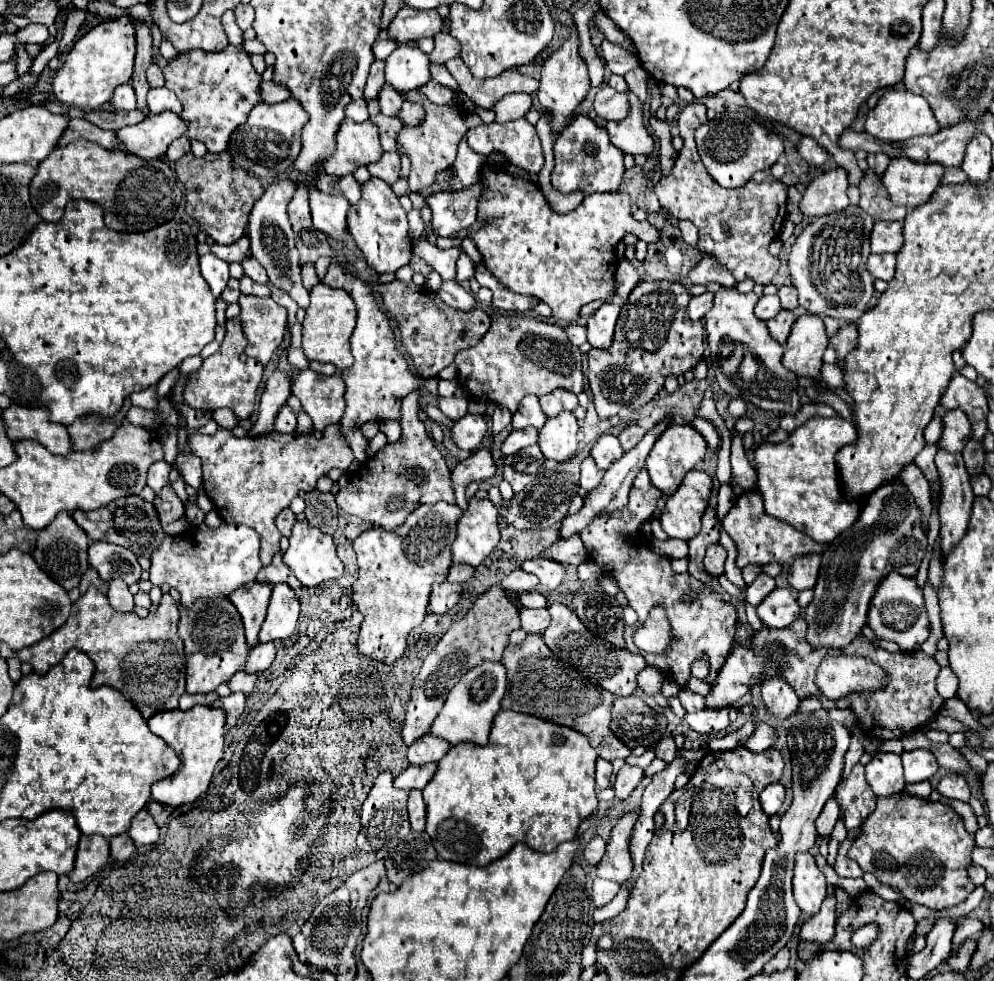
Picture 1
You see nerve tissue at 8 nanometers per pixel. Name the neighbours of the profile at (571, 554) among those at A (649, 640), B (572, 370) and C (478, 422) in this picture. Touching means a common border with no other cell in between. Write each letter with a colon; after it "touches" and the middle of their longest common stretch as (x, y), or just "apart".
A: apart
B: apart
C: apart

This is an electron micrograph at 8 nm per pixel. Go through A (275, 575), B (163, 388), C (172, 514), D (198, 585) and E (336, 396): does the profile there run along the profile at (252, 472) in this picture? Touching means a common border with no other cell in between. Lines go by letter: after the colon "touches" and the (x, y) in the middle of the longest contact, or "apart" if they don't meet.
A: touches (272, 558)
B: apart
C: apart
D: touches (254, 531)
E: touches (330, 424)

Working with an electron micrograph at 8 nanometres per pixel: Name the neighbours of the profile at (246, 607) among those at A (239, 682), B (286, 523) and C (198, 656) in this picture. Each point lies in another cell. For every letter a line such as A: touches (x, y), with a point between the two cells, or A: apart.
A: apart
B: apart
C: touches (241, 620)

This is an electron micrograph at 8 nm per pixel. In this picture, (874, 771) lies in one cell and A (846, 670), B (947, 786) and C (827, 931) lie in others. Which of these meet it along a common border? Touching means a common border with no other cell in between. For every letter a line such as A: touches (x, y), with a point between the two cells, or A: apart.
A: apart
B: apart
C: apart

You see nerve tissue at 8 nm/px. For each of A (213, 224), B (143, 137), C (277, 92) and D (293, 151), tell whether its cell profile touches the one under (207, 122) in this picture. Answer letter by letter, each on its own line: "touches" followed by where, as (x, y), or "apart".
A: touches (218, 153)
B: touches (185, 123)
C: touches (260, 92)
D: touches (242, 124)

